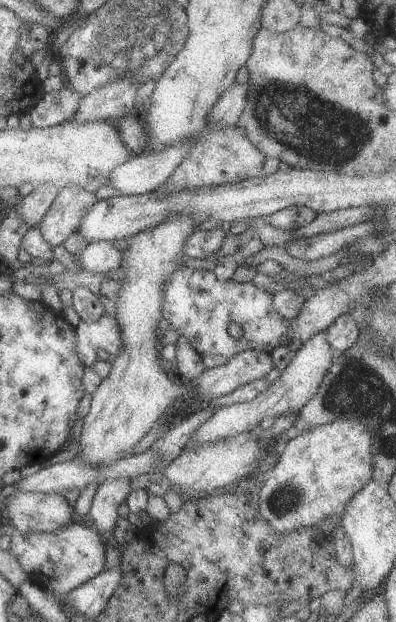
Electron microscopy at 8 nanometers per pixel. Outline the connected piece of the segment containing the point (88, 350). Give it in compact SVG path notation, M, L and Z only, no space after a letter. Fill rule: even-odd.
M103 315L97 322L83 322L74 328L76 353L83 366L91 366L97 358L97 349L103 349L115 358L122 349L120 328L115 317Z

